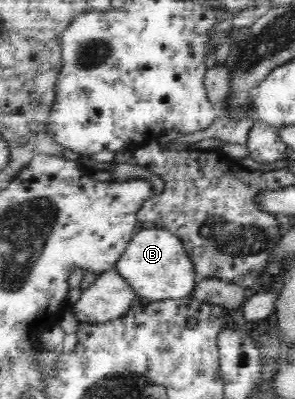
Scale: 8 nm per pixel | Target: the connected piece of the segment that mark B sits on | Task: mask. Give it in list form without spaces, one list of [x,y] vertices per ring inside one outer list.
[[[157,226],[135,234],[113,269],[120,273],[139,297],[145,297],[149,302],[191,295],[197,283],[196,265],[185,252],[184,242],[179,236]]]

